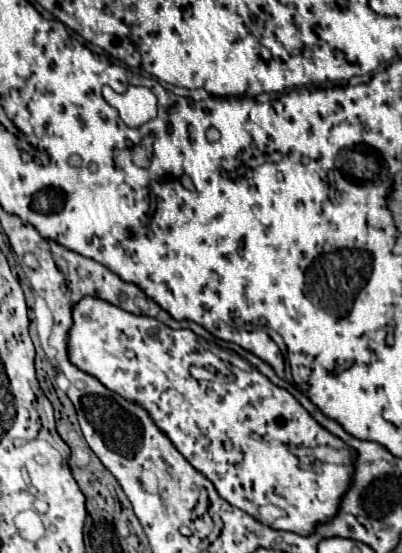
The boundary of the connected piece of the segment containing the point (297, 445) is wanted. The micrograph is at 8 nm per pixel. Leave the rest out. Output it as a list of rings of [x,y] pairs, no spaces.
[[[82,297],[72,307],[72,329],[68,331],[66,353],[68,353],[68,361],[72,361],[72,365],[76,365],[80,371],[96,377],[106,389],[118,393],[126,401],[134,401],[140,407],[144,407],[148,411],[150,419],[154,421],[154,425],[176,445],[176,449],[184,455],[184,459],[198,473],[202,473],[208,481],[212,481],[218,495],[224,501],[228,501],[232,507],[242,509],[244,513],[248,513],[256,521],[262,521],[264,515],[260,511],[264,507],[274,507],[274,523],[264,523],[264,525],[274,525],[274,529],[292,531],[292,533],[298,533],[302,537],[308,537],[308,533],[314,533],[316,525],[322,525],[324,521],[332,521],[332,517],[336,517],[336,505],[340,505],[340,497],[344,497],[344,489],[348,489],[348,481],[352,481],[352,465],[324,463],[314,453],[322,445],[326,445],[330,449],[348,449],[348,447],[344,447],[344,441],[340,441],[336,435],[328,433],[328,429],[324,429],[286,389],[280,389],[280,387],[272,385],[256,367],[252,367],[244,359],[240,359],[240,363],[234,363],[234,361],[228,363],[228,361],[220,359],[216,353],[212,353],[210,347],[208,347],[208,341],[194,335],[190,329],[170,329],[168,325],[164,325],[164,323],[152,319],[152,317],[132,315],[132,313],[128,313],[128,311],[116,307],[116,305],[108,305],[108,301],[100,301],[98,297]]]

